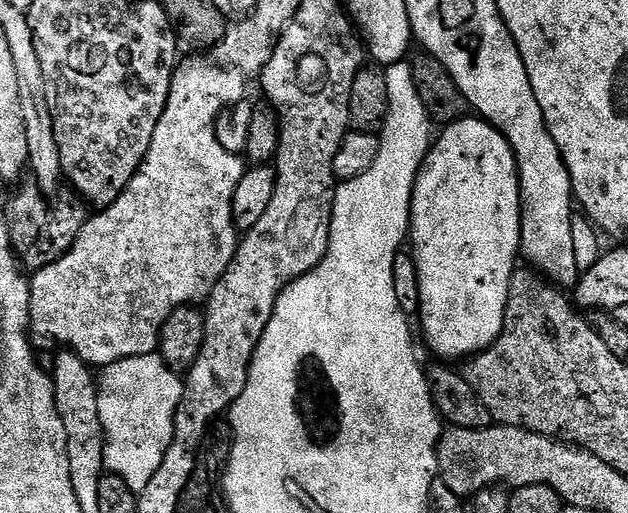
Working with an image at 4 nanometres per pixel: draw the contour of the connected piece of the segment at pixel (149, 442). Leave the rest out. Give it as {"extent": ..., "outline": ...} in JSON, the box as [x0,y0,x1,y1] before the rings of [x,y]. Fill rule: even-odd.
{"extent":[97,355,183,494],"outline":[[[161,355],[133,356],[107,364],[97,377],[98,404],[103,408],[102,430],[109,441],[104,468],[107,473],[124,478],[136,494],[148,486],[170,445],[168,422],[173,421],[174,405],[182,396],[183,377]],[[138,432],[138,437],[130,436]],[[126,440],[126,448],[118,444]]]}

